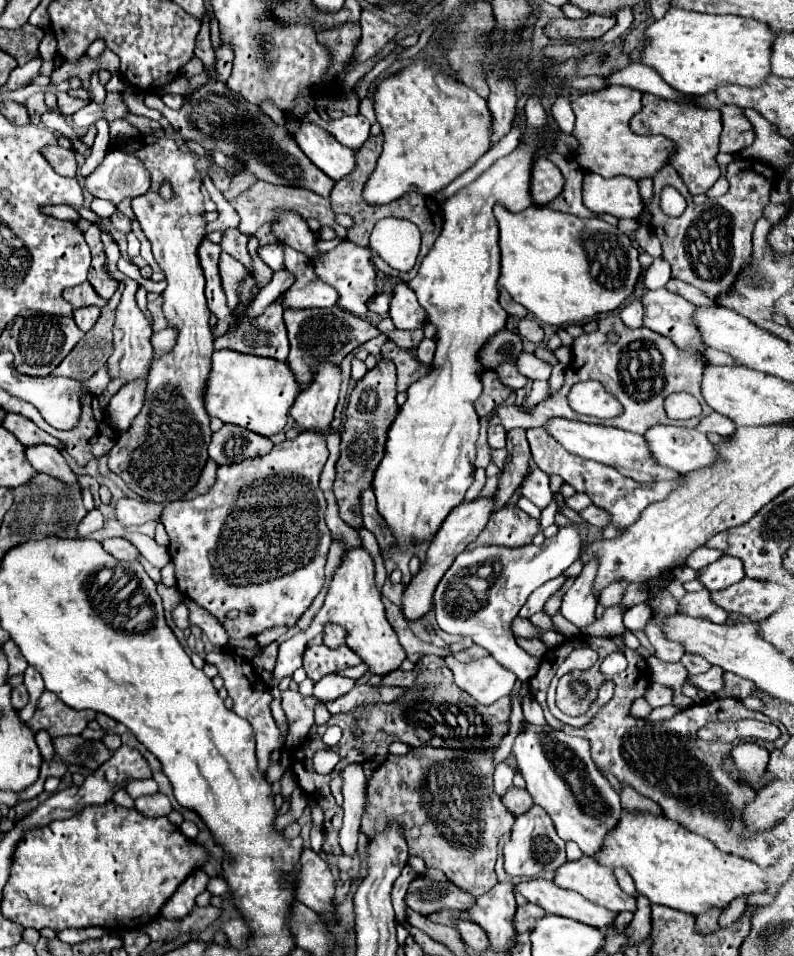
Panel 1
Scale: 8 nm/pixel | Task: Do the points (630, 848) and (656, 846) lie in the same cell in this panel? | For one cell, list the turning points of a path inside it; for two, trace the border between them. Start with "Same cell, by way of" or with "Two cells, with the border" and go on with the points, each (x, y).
Same cell, by way of (643, 856)

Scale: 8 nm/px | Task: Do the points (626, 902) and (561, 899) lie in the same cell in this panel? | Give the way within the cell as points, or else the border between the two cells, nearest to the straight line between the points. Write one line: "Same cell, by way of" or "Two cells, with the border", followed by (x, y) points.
Two cells, with the border (553, 881), (559, 888), (574, 890), (582, 894), (587, 900), (617, 913)

